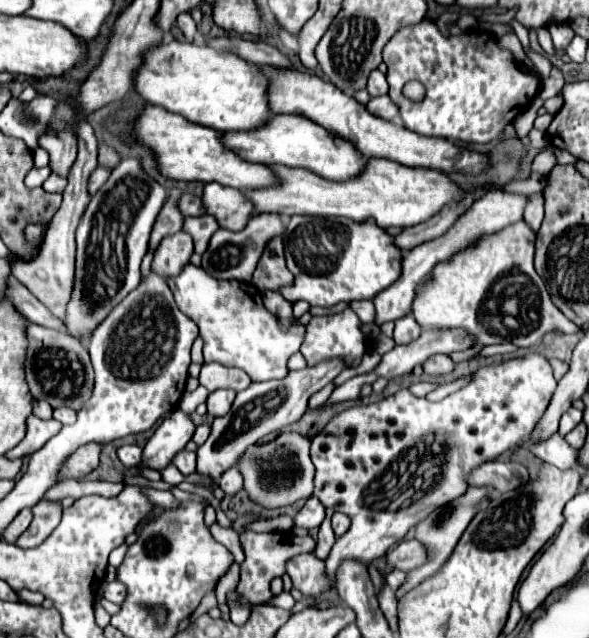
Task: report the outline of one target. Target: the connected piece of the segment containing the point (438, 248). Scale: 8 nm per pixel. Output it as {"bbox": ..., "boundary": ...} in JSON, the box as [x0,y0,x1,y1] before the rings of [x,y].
{"bbox":[373,190,529,324],"boundary":[[[489,190],[467,212],[463,212],[443,236],[405,252],[403,260],[401,260],[401,276],[397,278],[397,282],[373,298],[373,304],[377,310],[377,324],[407,316],[411,312],[417,288],[433,276],[433,268],[437,264],[451,260],[457,252],[465,250],[469,246],[475,246],[481,240],[481,236],[489,236],[493,232],[499,232],[501,228],[507,228],[509,224],[515,224],[517,220],[523,220],[523,212],[525,212],[527,204],[529,204],[529,196],[525,196],[525,194],[515,194],[515,192],[505,192],[505,190]]]}

